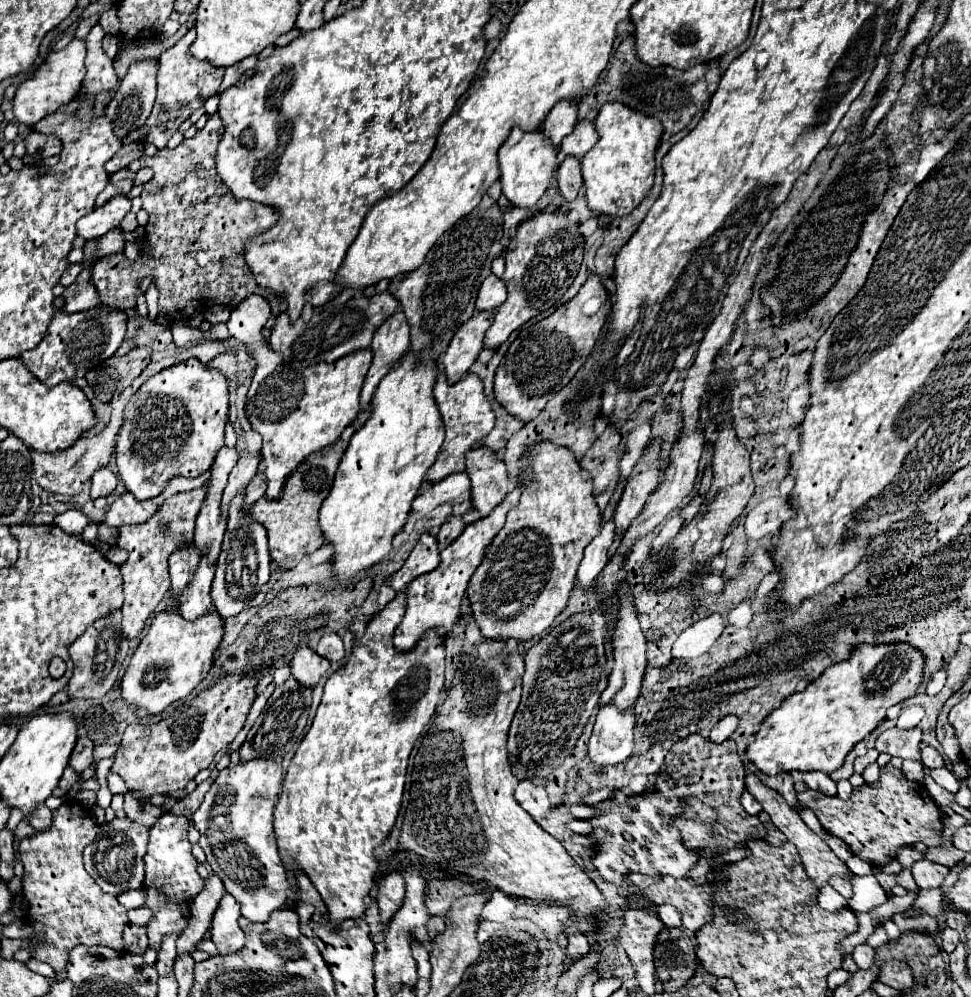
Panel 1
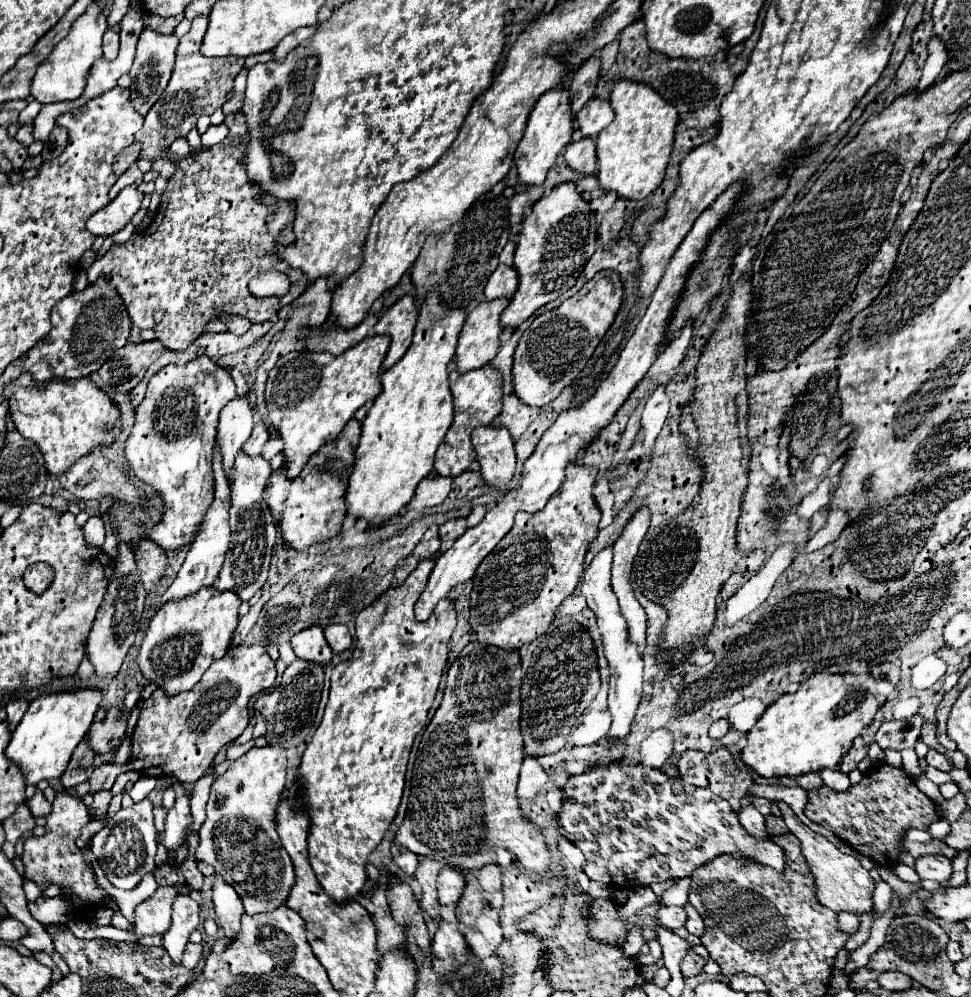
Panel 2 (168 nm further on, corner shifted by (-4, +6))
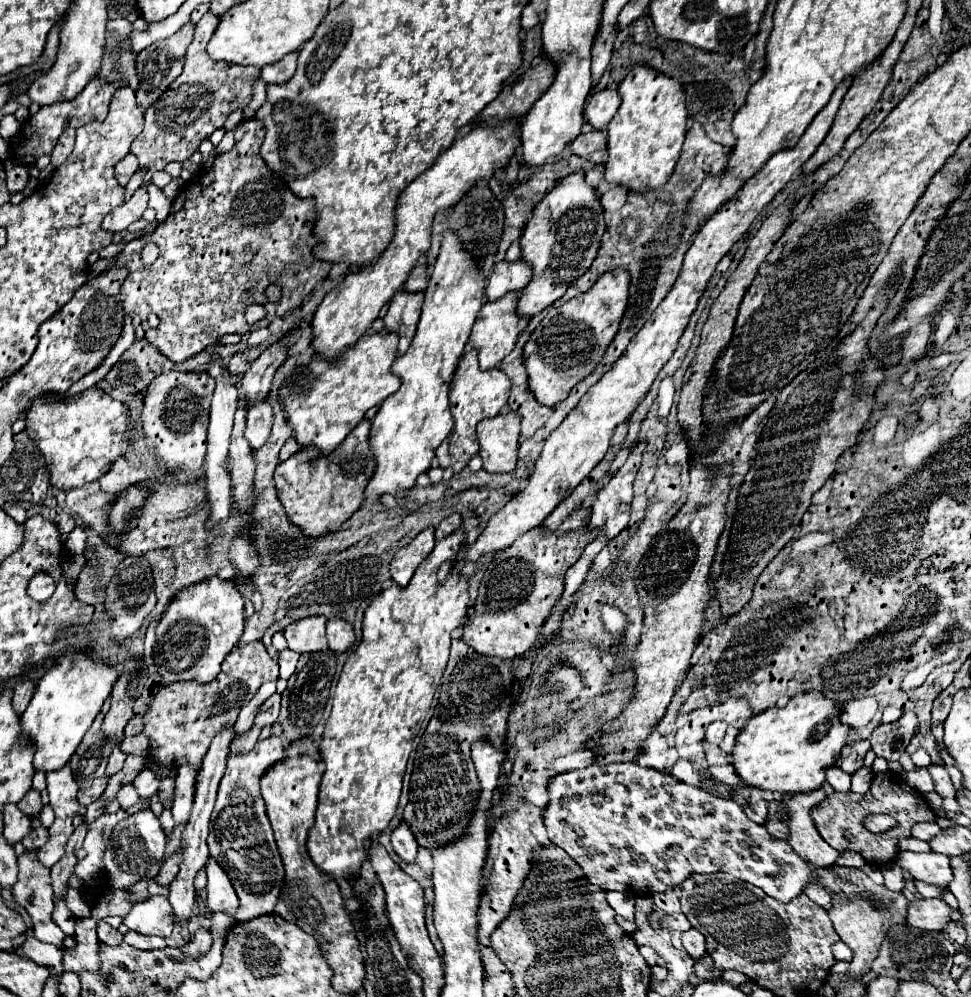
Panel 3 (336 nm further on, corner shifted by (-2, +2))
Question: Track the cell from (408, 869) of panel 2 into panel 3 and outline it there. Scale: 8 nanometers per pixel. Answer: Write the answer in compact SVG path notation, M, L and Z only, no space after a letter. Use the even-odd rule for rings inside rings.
M403 822L393 830L393 834L391 834L391 844L393 844L395 852L397 852L403 860L407 860L407 862L413 862L413 860L415 860L419 844L417 844L411 828L405 826Z

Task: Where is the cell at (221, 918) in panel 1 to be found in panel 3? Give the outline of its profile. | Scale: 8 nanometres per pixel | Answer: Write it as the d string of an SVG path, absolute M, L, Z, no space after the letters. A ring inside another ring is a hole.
M209 856L209 864L205 864L207 872L207 906L213 912L227 912L235 916L237 912L237 894L233 884L229 884L229 876L225 870Z

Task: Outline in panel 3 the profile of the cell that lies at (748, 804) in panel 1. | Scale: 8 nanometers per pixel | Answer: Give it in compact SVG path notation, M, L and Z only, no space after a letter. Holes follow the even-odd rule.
M759 800L759 802L755 802L755 804L747 804L747 806L745 806L745 812L747 812L747 816L749 816L753 822L765 824L765 820L767 820L767 802L765 802L765 800Z

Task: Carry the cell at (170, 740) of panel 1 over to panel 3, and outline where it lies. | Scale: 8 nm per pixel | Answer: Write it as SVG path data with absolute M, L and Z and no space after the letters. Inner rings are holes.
M251 642L243 648L237 648L225 658L223 668L215 680L207 684L197 684L193 680L169 684L155 696L149 712L143 718L143 734L147 734L151 740L149 760L171 768L177 768L181 764L199 766L213 736L221 732L225 724L233 724L237 720L241 708L255 696L263 682L277 678L277 660L267 654L261 642Z

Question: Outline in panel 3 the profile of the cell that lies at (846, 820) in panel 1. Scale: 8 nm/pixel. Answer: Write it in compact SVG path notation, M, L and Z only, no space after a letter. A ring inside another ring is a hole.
M885 772L885 774L875 774L873 784L867 794L855 794L855 792L835 792L827 796L819 806L811 808L811 816L815 820L815 826L823 840L831 844L835 850L845 852L853 850L859 852L871 866L883 868L885 864L893 862L897 856L897 842L899 838L911 836L911 828L917 822L931 822L935 820L933 810L925 802L923 794L917 790L909 788L905 780L899 774ZM869 814L891 814L897 820L897 826L891 828L889 832L883 834L873 834L863 826L863 818Z

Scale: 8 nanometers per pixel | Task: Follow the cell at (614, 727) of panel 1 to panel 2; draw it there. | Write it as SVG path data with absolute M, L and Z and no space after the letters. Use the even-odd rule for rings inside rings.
M605 546L601 552L595 554L591 564L587 564L583 572L583 584L581 584L581 594L587 598L587 606L595 612L597 624L601 628L603 636L603 646L605 646L605 656L609 662L611 670L611 686L609 686L609 714L613 718L611 728L609 728L609 742L611 744L623 744L629 734L631 734L631 724L635 718L635 712L639 708L643 690L641 690L641 678L643 678L643 658L637 652L635 644L627 642L627 622L619 612L617 598L611 590L611 546Z

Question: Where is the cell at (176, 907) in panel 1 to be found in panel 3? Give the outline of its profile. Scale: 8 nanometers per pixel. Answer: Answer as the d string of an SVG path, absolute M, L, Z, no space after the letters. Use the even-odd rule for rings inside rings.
M183 764L179 768L177 780L175 780L175 802L173 802L173 818L177 824L187 822L191 806L193 806L193 784L197 778L199 768L189 768L189 764Z

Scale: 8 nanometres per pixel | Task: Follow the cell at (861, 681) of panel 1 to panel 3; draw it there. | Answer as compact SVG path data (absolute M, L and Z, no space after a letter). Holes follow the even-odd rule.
M813 690L793 696L785 708L775 706L751 716L731 752L735 774L745 786L779 794L801 794L821 788L825 782L825 772L821 770L835 766L851 730L839 722L839 714L841 706L837 702Z

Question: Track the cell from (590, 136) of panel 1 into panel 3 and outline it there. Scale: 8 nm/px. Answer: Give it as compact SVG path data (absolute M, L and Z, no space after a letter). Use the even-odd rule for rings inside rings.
M605 88L601 92L595 92L585 108L585 120L595 128L605 128L609 120L617 114L617 108L621 104L621 96L615 88Z

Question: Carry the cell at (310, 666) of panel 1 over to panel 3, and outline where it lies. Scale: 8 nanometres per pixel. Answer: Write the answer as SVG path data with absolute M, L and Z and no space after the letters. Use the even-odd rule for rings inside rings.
M307 616L305 620L297 620L289 624L283 634L287 640L287 646L299 654L305 652L325 652L327 638L325 638L325 616Z

